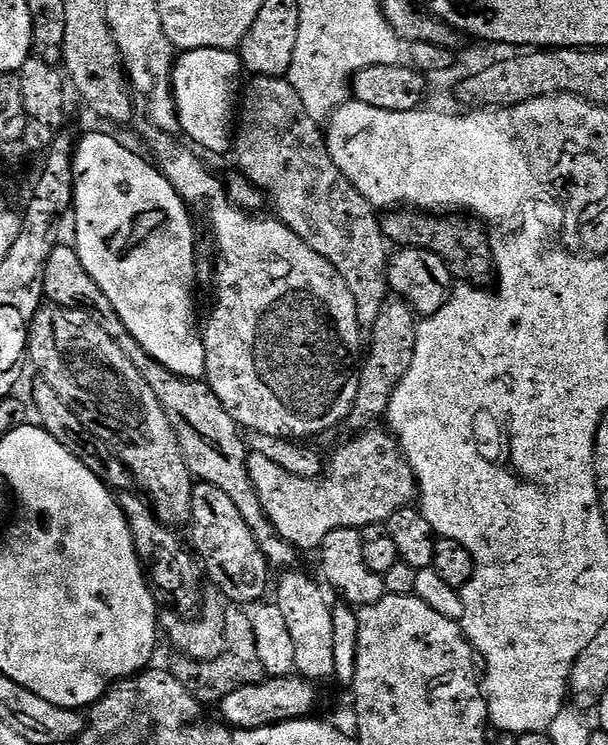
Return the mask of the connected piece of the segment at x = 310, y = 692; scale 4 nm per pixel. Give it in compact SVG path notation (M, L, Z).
M299 674L264 678L259 682L243 684L228 692L220 699L218 709L226 723L233 729L266 727L271 724L284 723L287 720L301 720L311 717L316 708L317 685Z

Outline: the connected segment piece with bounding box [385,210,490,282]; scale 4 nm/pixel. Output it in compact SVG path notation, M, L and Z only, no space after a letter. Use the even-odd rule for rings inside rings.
M402 210L396 216L392 216L385 227L388 235L395 237L402 250L425 248L426 251L433 252L438 259L445 260L461 276L461 281L476 282L479 281L480 267L484 264L484 258L487 259L490 240L487 240L484 234L483 225L468 218L460 219L448 214L425 214L419 210Z

